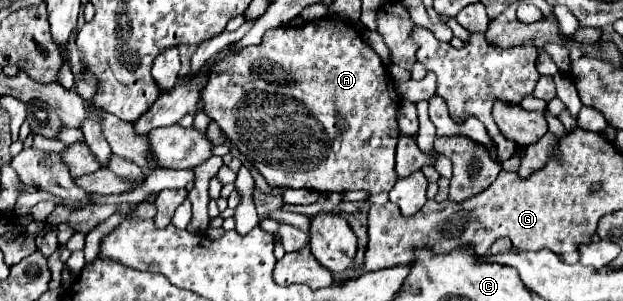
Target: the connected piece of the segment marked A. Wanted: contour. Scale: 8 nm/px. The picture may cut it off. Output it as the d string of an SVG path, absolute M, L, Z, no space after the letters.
M332 17L310 21L306 27L282 25L266 31L262 43L244 47L240 53L222 49L210 67L208 85L202 89L204 111L270 185L318 193L364 189L374 195L390 191L398 181L394 151L400 135L396 121L400 97L382 59L362 41L354 25L336 23Z

